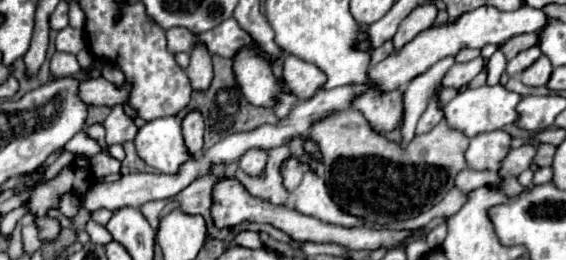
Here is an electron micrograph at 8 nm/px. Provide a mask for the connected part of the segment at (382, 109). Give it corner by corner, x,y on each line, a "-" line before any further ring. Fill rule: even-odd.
374,88
354,100
352,108
358,108
374,130
384,134
394,130
402,118
402,92
398,90
392,94
382,94

